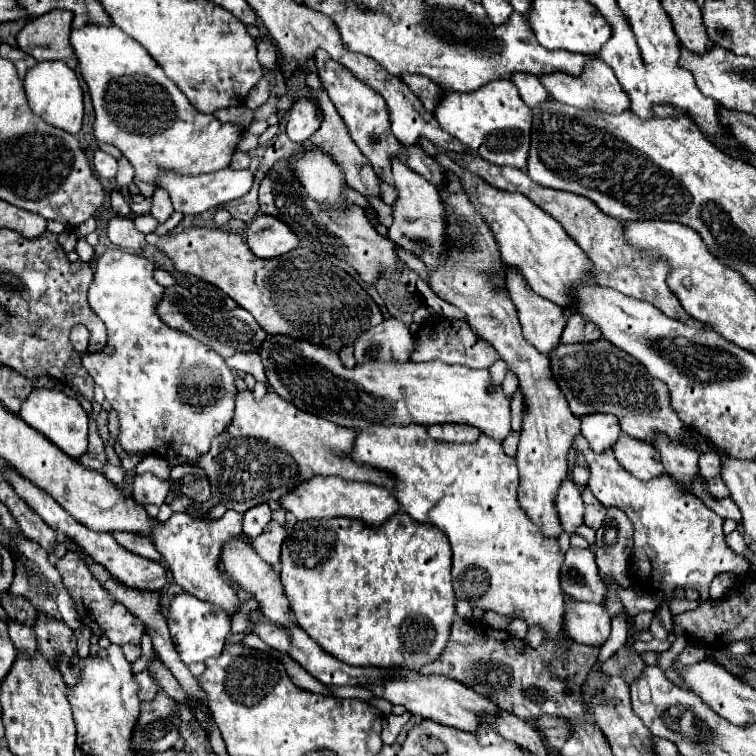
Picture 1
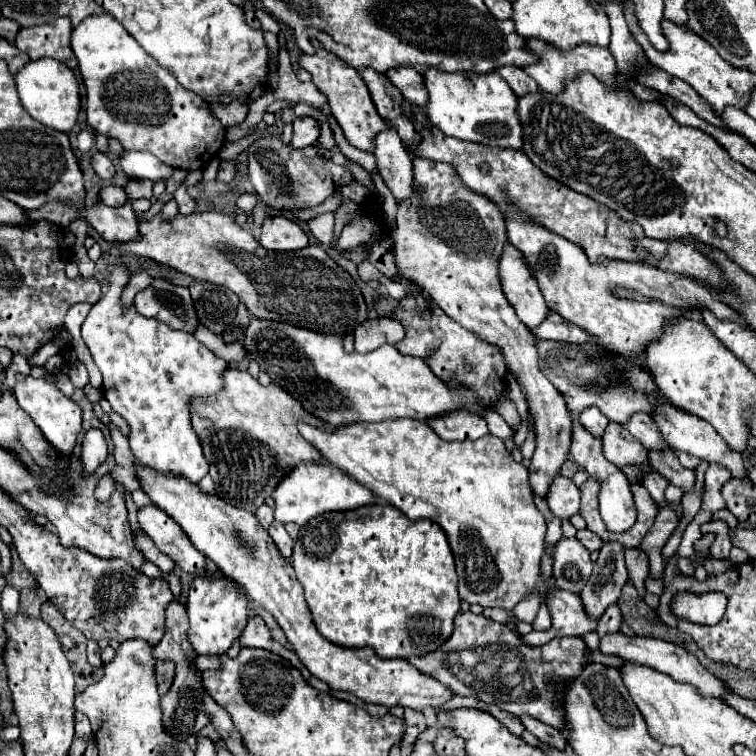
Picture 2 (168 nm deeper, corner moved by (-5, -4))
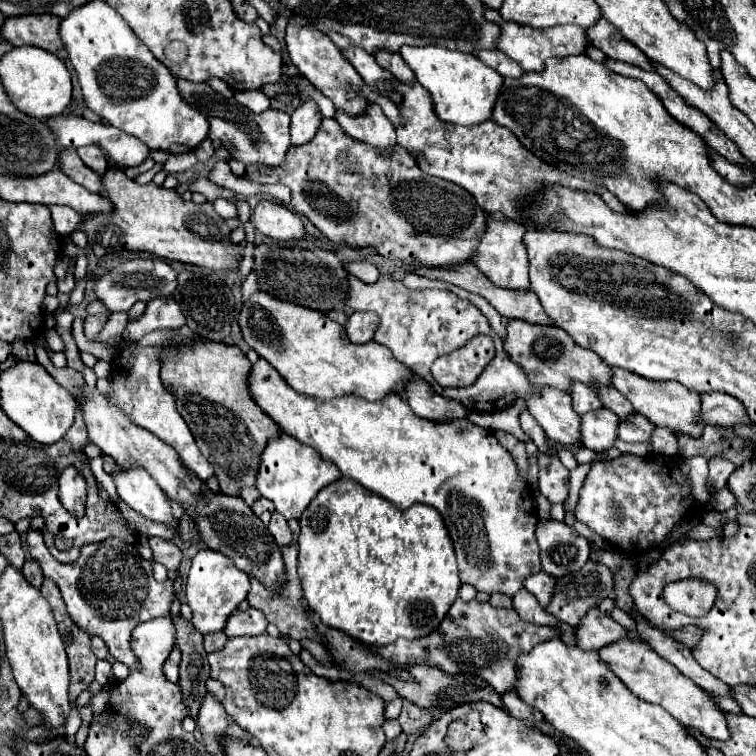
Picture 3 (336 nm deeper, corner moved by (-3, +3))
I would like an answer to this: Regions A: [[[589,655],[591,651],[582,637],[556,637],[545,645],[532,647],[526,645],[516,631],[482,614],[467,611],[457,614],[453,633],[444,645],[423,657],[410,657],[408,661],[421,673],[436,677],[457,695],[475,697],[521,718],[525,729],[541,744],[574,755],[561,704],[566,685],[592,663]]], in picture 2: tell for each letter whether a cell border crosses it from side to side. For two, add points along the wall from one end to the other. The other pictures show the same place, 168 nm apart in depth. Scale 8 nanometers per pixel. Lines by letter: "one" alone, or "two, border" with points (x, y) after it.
A: two, border (519, 717), (522, 715), (532, 716), (552, 726), (560, 733), (565, 742), (564, 749)

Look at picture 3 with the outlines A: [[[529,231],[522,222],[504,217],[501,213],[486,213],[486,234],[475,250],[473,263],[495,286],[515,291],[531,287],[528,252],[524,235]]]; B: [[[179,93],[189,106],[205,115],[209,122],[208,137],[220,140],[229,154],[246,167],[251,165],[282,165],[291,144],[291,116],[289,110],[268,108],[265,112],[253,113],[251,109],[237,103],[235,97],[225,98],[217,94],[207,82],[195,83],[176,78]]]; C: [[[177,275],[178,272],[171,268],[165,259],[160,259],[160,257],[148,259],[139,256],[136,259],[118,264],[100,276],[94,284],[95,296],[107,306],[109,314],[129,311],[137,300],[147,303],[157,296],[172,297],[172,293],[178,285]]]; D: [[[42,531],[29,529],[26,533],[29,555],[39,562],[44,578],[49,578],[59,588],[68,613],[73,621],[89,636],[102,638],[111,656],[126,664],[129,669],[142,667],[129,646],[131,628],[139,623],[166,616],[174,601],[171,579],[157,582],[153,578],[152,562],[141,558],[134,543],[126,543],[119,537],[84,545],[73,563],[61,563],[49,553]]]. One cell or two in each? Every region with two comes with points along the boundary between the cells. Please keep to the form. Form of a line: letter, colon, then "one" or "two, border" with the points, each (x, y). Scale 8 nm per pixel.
A: one
B: one
C: one
D: one

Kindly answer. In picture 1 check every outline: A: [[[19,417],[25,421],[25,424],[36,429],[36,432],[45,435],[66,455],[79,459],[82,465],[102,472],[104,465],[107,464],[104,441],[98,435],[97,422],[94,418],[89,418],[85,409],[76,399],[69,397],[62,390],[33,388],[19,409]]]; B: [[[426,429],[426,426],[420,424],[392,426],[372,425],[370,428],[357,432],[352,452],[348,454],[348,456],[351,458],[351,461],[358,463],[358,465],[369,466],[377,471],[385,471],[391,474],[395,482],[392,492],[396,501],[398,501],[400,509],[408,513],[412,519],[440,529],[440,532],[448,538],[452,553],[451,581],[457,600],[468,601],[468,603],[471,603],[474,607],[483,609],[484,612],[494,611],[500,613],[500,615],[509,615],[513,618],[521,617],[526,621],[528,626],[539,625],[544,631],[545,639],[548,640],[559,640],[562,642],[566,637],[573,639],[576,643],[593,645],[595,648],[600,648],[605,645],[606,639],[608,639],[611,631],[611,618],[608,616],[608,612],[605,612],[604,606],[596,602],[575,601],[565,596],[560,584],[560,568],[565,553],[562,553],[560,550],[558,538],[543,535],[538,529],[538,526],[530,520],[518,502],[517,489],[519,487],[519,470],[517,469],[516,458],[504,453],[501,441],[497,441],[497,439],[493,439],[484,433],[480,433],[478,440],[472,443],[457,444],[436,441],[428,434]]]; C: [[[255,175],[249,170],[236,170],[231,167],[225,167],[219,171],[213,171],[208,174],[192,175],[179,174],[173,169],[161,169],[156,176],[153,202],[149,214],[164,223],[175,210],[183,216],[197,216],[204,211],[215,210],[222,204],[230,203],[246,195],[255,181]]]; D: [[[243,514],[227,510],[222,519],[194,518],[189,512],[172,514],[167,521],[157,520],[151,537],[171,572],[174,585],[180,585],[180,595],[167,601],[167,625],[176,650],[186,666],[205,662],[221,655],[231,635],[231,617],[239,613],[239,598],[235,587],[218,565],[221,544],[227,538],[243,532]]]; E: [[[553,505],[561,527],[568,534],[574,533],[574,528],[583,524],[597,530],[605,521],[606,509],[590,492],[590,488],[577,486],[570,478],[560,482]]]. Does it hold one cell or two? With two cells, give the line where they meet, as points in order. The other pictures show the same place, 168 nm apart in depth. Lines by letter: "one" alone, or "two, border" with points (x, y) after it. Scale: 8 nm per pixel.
A: two, border (89, 418), (87, 424), (87, 448), (79, 458)
B: two, border (567, 597), (564, 600), (561, 624), (565, 636)
C: two, border (157, 188), (161, 187), (168, 193), (174, 209)
D: two, border (180, 591), (189, 592), (201, 600), (209, 601), (216, 607), (223, 608), (231, 616)
E: two, border (581, 487), (580, 495), (583, 504), (582, 519), (584, 523)

